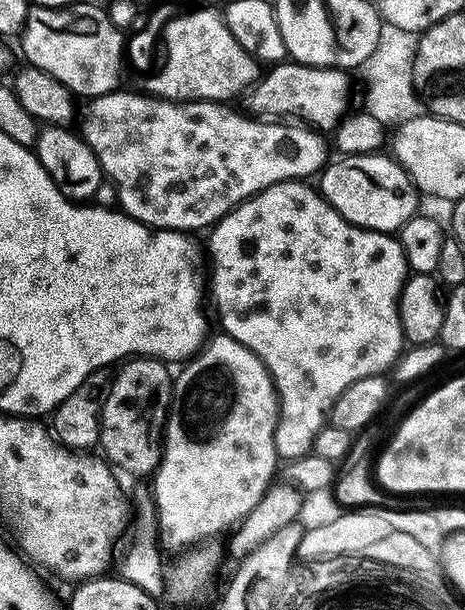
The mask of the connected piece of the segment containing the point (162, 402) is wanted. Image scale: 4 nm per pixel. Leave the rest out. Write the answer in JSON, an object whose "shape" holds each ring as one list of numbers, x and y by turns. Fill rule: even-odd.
{"shape":[[131,358,117,371,119,374,109,383,108,393,102,405,100,450,103,450,101,453,105,461,121,471,123,475,135,474,138,478,149,479,158,471,158,466,162,462,162,447,166,441,166,425,170,419,170,409,174,406,176,378,173,373,170,375,170,370,171,367,158,358]]}

